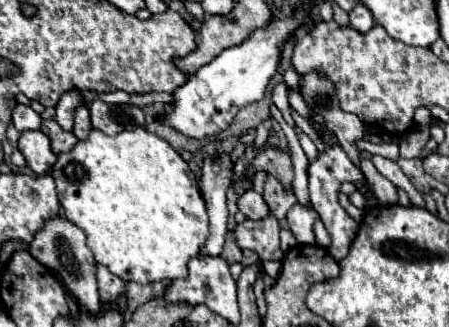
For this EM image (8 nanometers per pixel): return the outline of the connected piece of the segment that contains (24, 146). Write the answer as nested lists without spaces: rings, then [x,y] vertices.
[[[23,131],[19,137],[19,151],[37,175],[47,173],[57,159],[51,149],[51,141],[43,131]]]

